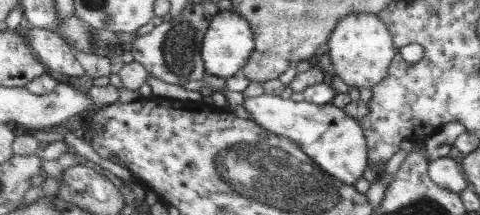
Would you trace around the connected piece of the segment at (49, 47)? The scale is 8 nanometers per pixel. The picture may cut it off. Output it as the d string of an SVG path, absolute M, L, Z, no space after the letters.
M34 27L24 37L33 48L37 59L52 71L78 79L87 74L84 66L76 60L75 51L56 32Z

